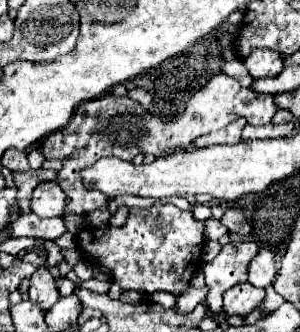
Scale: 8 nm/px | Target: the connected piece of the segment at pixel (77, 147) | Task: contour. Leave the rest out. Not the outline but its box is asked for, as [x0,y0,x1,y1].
[40,73,278,215]

